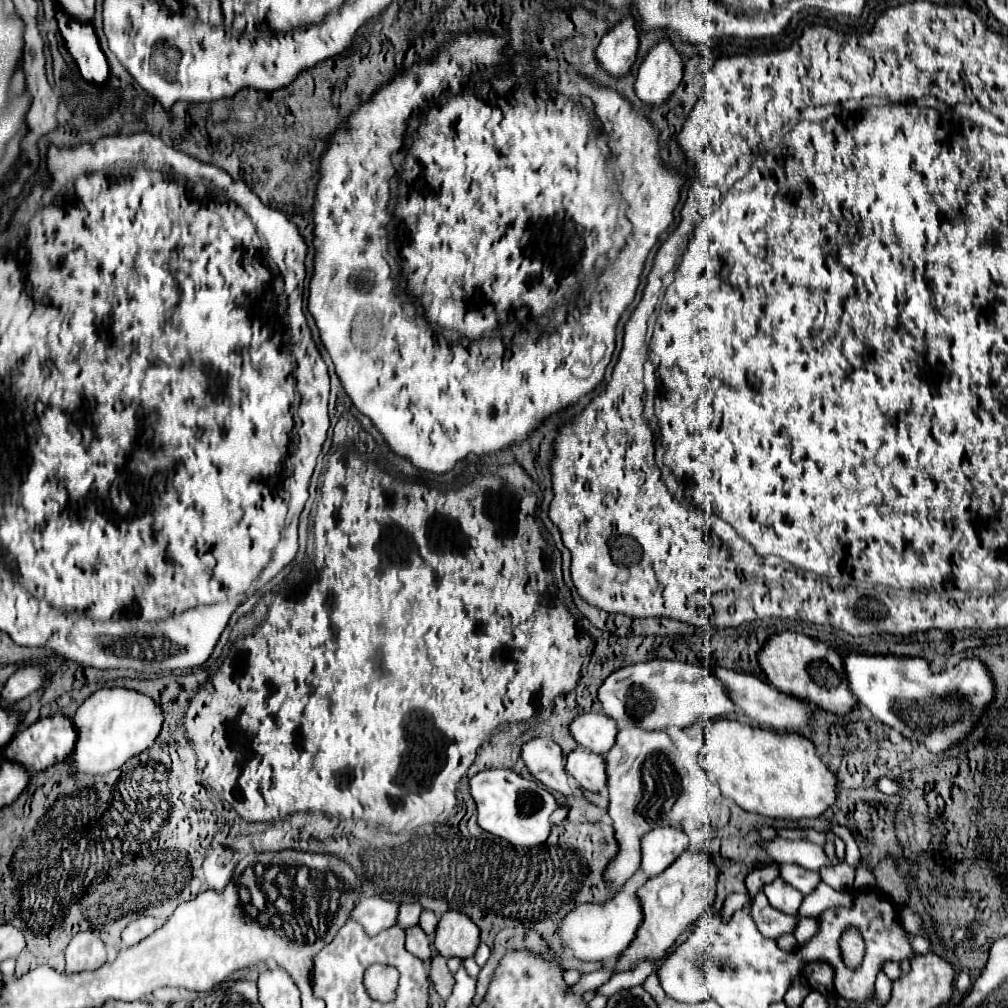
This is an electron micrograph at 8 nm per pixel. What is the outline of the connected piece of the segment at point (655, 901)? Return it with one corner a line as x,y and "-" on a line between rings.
684,851
660,875
650,877
638,889
638,901
642,905
642,915
644,915
642,925
638,927
634,941
626,947
626,953
618,957
618,961
614,965
614,973
630,971
642,959
662,957
666,953
666,949
678,939
678,935
690,923
694,923
708,907
714,905
716,877
718,877
716,865
708,857
704,857
702,853
690,853
690,851

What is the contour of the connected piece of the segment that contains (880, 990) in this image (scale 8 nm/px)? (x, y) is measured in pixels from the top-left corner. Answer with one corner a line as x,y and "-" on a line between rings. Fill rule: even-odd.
880,971
876,977
876,993
878,993
880,1005
884,1005
890,999
890,989
892,989
892,981
888,979
888,975
884,971

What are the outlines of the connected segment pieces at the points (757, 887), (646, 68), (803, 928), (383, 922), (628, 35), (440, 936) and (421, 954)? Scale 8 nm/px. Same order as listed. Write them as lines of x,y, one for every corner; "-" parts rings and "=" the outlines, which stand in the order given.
772,863
766,865
766,867
754,869
754,873
750,873
748,879
746,879
746,888
750,903
752,903
758,891
762,891
762,887
764,887
766,883
774,881
778,875
780,875
778,865
772,865
=
666,39
658,43
644,59
634,83
638,99
646,105
660,107
682,81
682,57
=
800,917
798,929
794,933
798,945
804,945
804,941
814,937
814,933
818,933
818,919
816,917
=
360,897
358,905
354,905
354,909
350,911
352,921
358,921
362,925
362,929
374,937
378,935
382,929
388,929
392,925
396,925
396,913
398,913
398,905
400,903
392,903
392,901
384,901
382,897
=
632,17
620,21
610,33
606,33
596,49
598,67
612,77
622,77
636,61
638,31
=
446,911
438,923
434,945
444,957
468,959
474,955
480,943
480,929
458,911
=
418,925
406,929
406,949
408,949
414,957
422,959
424,963
428,963
428,961
432,959
430,939
428,939
428,935
426,935

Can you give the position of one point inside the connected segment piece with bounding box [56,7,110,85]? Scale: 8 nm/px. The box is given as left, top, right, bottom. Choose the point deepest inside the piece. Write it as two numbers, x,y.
81,40

